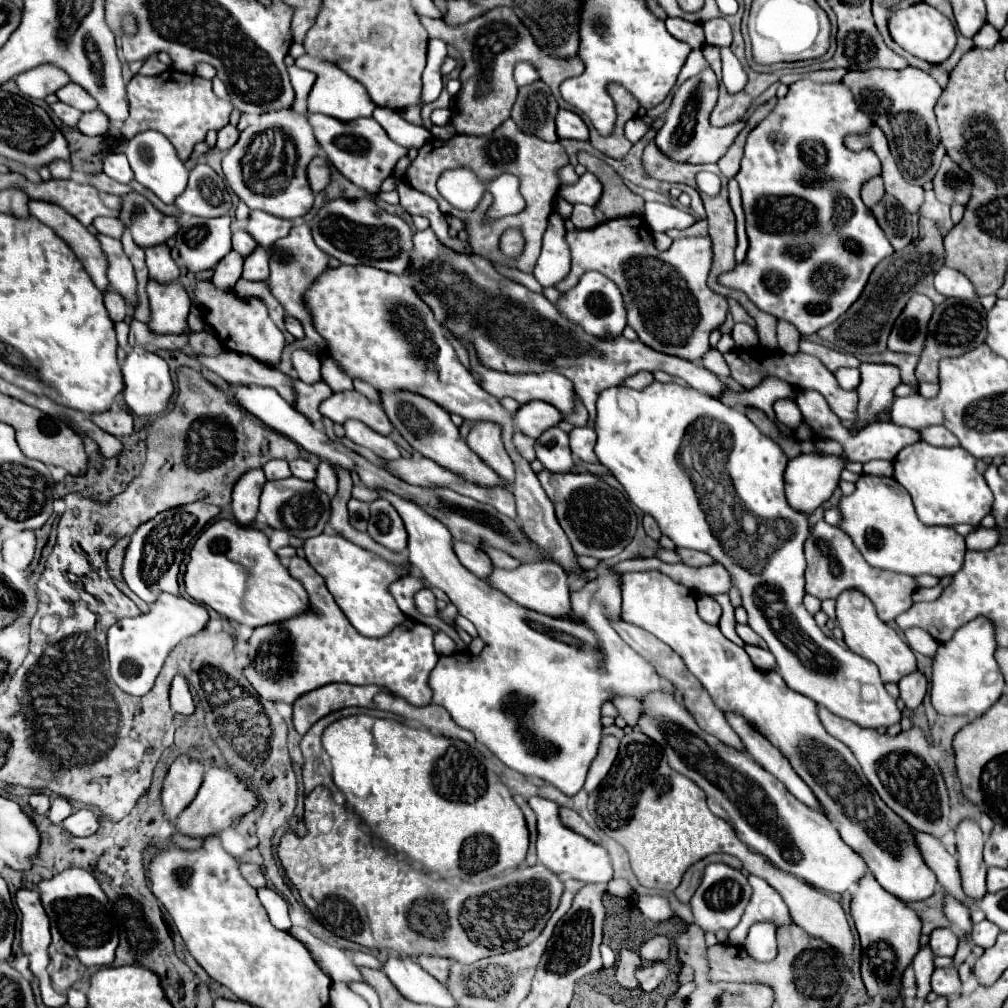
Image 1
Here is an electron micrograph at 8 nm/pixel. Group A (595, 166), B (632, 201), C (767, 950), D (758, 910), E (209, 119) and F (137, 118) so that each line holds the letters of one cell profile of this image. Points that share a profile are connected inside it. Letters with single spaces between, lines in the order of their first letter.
A B
C
D
E F

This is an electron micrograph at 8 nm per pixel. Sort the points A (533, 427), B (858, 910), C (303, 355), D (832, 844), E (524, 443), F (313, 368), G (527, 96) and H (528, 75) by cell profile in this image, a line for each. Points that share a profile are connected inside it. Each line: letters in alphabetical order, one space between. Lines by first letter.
A
B
C F
D
E
G
H

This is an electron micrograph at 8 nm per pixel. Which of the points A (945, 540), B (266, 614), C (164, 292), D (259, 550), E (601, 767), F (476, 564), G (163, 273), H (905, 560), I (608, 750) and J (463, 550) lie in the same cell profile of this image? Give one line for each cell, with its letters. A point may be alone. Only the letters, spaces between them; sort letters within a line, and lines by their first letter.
A H
B D
C
E I
F J
G

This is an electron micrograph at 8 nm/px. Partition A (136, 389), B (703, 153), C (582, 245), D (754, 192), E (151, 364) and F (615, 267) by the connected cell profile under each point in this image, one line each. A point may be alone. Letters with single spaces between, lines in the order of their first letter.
A E
B
C F
D

